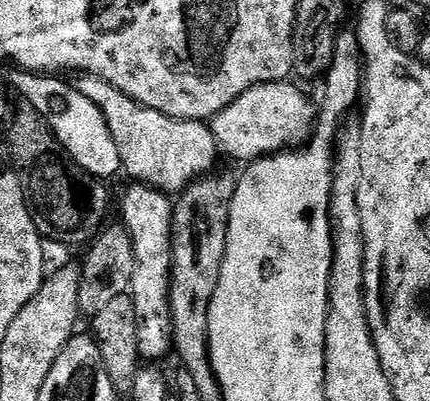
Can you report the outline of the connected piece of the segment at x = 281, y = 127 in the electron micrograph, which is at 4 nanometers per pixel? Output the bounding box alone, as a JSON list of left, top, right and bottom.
[210,80,316,164]

